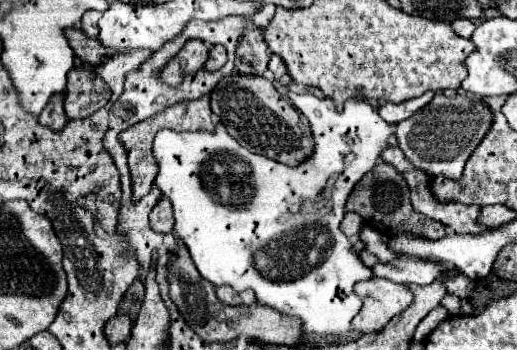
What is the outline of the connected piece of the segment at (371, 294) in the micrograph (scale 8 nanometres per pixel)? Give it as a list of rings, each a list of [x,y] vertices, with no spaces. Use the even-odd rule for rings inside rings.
[[[370,278],[358,282],[354,292],[362,300],[360,312],[352,320],[352,330],[360,334],[378,334],[392,320],[392,316],[406,310],[412,302],[408,286],[394,284],[392,280]]]

